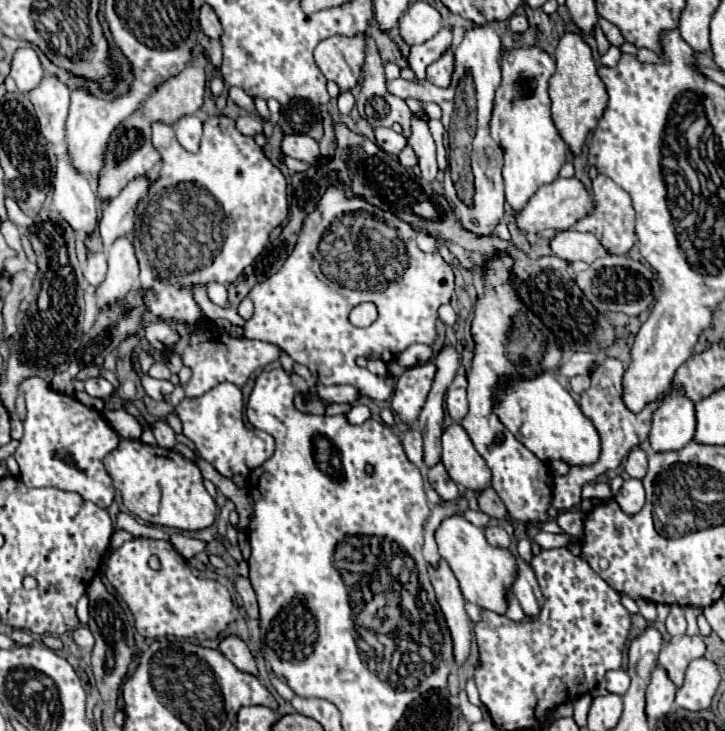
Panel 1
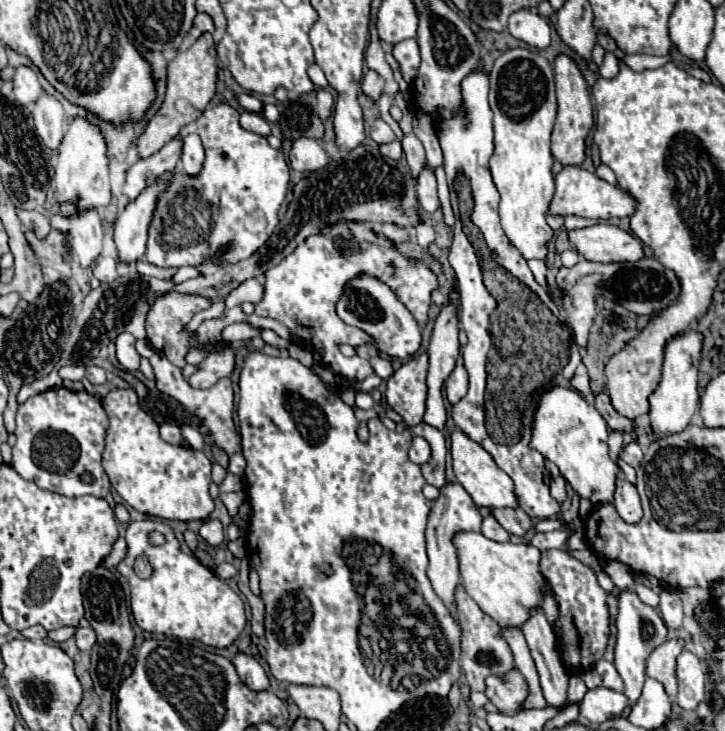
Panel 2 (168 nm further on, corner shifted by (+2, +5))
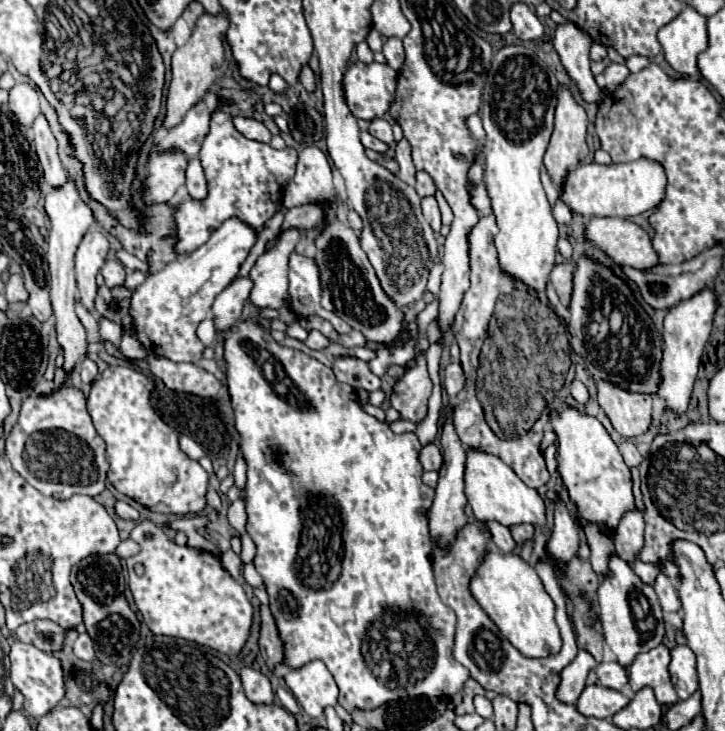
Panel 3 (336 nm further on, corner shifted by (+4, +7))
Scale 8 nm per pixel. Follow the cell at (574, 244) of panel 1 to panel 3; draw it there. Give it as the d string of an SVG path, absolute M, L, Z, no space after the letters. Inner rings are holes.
M593 217L587 225L587 239L623 267L651 269L659 265L659 255L651 245L649 233L631 219Z

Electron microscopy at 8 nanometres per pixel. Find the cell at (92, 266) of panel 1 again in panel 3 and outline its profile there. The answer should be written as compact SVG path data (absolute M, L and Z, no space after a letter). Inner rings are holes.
M109 259L101 267L101 275L105 277L107 287L117 287L117 285L123 285L125 281L125 267L117 259Z

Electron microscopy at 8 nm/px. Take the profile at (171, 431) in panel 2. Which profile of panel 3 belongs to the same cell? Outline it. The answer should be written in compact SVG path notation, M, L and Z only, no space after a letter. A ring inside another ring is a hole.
M181 435L183 439L181 439L181 447L183 447L183 451L191 457L191 459L201 459L201 457L205 457L205 451L191 439L191 437L185 437L185 435Z

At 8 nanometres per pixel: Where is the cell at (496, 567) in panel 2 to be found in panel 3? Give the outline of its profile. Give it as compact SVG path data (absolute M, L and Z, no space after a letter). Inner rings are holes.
M487 551L483 565L471 579L471 593L485 609L485 613L495 621L499 631L525 657L541 659L557 655L561 651L561 635L553 617L555 603L543 589L543 583L535 569L529 563L525 563L519 555Z

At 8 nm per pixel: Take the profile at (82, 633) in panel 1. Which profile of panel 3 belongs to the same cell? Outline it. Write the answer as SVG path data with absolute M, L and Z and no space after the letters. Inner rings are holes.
M81 633L81 635L77 637L77 641L73 643L73 651L75 651L75 655L77 655L79 659L83 659L83 661L93 661L93 659L95 659L93 641L91 641L91 637L89 637L87 633Z

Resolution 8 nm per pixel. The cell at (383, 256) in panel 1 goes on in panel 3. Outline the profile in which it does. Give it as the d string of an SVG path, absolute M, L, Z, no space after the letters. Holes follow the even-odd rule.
M293 253L289 259L289 305L299 317L321 315L327 319L337 333L349 333L351 327L343 323L335 313L329 313L321 307L321 287L319 287L319 271L313 259Z

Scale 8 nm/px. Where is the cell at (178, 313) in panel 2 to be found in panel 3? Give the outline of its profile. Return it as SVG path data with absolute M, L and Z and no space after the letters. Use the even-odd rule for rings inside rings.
M239 217L227 219L209 241L191 251L187 257L167 263L163 269L149 273L147 279L131 295L131 319L137 339L155 355L171 361L197 363L205 345L197 339L197 325L211 315L211 303L231 279L237 277L241 263L257 241L257 231Z

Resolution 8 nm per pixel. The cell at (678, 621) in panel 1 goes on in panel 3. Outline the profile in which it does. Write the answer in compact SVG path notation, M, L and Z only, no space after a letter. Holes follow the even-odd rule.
M659 573L653 587L655 587L655 593L659 597L659 603L661 603L663 611L679 611L681 609L681 601L679 601L677 589L669 581L669 577L665 577L663 573Z

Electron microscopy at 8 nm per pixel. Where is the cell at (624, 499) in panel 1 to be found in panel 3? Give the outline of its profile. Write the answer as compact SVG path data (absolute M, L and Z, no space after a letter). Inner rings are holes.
M631 511L621 519L619 527L613 533L615 551L627 563L633 563L643 547L643 527L643 515L639 511Z

